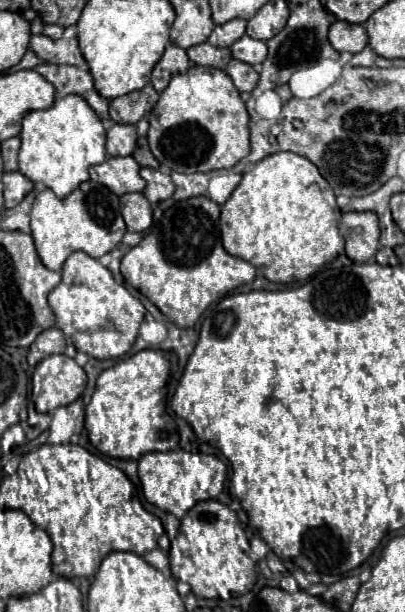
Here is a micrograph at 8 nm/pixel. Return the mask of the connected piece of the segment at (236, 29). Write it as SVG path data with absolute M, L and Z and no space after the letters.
M233 18L221 26L215 26L211 36L209 36L209 44L211 46L223 46L223 48L229 48L235 40L239 40L243 34L245 34L245 26L247 26L247 20L243 18Z

